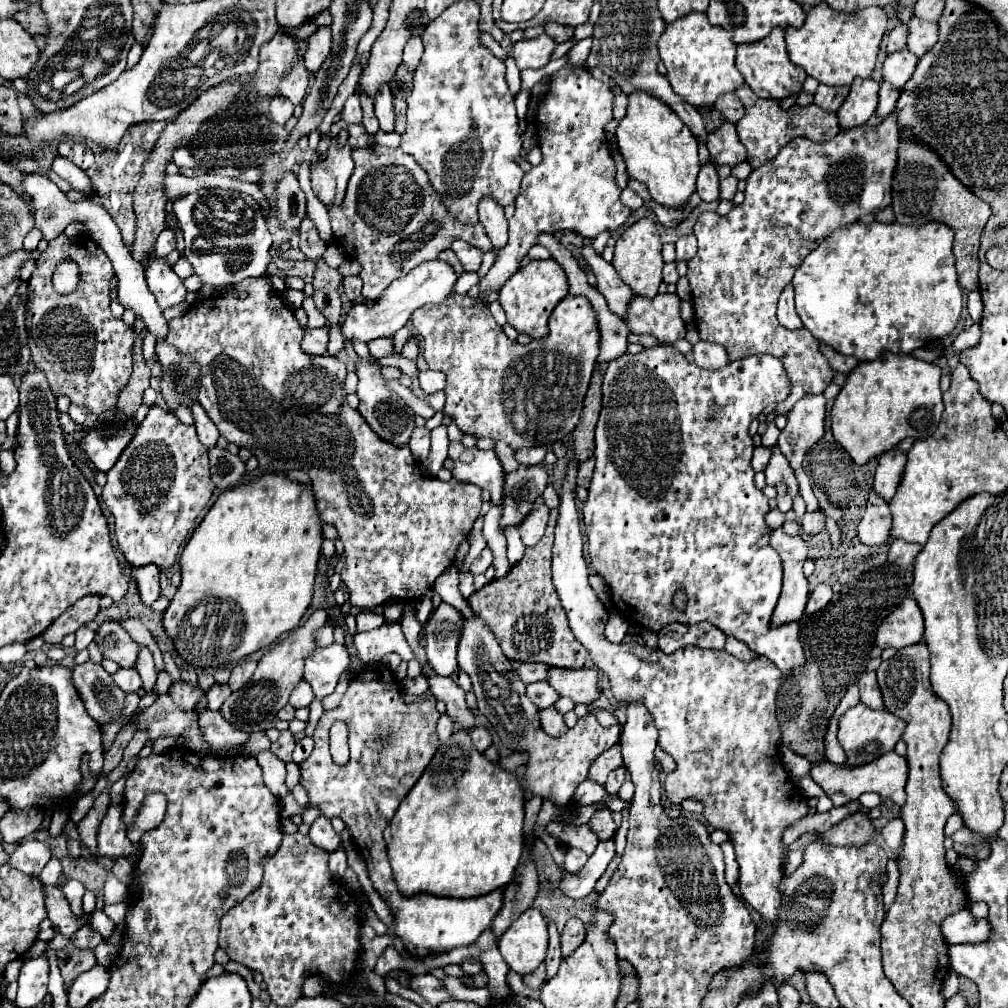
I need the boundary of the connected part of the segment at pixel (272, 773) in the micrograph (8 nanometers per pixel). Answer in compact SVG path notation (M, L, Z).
M270 750L260 752L260 754L256 756L256 760L258 760L260 768L264 770L264 784L268 786L268 790L270 790L274 796L282 798L282 796L288 792L288 788L286 788L286 784L284 784L284 778L286 778L284 762L280 762Z

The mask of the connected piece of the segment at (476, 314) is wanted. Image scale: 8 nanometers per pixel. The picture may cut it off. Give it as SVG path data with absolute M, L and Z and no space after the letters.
M452 294L442 304L426 304L412 316L412 326L424 344L424 358L430 370L446 374L444 414L456 418L460 430L476 430L478 438L506 442L512 450L530 446L552 446L568 438L576 428L582 400L598 354L598 332L592 306L584 296L566 296L550 316L550 334L522 346L510 340L496 324L488 306L480 306L468 294Z

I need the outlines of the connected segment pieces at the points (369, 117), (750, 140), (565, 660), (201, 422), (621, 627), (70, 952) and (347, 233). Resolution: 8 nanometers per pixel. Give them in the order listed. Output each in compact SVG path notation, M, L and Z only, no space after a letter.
M362 94L360 98L362 98L362 110L364 110L362 126L366 128L366 132L370 134L370 138L374 138L376 132L380 130L380 128L378 128L378 118L376 118L376 114L374 114L374 106L372 106L372 102L368 102L368 98L364 98L364 94Z
M742 84L734 92L742 100L744 110L746 110L744 116L736 122L736 130L738 130L738 136L740 136L740 142L746 146L746 152L748 152L746 160L748 160L748 164L754 170L760 168L760 166L764 166L766 162L770 162L780 152L780 146L788 144L796 136L806 136L806 138L814 138L816 142L818 140L822 142L822 140L834 138L840 132L840 124L838 124L836 112L822 110L816 104L808 104L808 106L794 104L788 110L784 110L780 106L780 100L758 98L746 84Z
M556 510L550 512L550 522L542 540L536 546L526 548L524 558L518 564L514 564L506 576L492 580L482 590L476 590L468 602L478 614L478 618L496 636L508 658L520 662L544 662L548 666L558 668L582 668L588 652L574 638L568 626L566 612L560 604L550 574L554 524Z
M194 402L194 404L190 406L190 410L192 410L192 416L194 416L194 426L196 426L196 430L198 430L198 440L200 440L206 448L214 446L216 440L218 440L218 436L220 436L216 424L208 418L206 410L202 410L200 404Z
M612 614L608 624L606 624L606 632L604 636L612 642L612 644L620 644L626 636L626 630L628 630L628 620L618 616L618 614Z
M68 944L60 952L60 970L62 970L62 978L64 978L64 990L68 992L70 982L76 978L76 974L82 974L84 970L92 968L94 964L96 964L94 952L80 950L74 944Z
M370 144L352 150L352 156L356 166L348 182L346 198L336 210L330 210L330 220L336 240L340 240L346 254L362 266L364 298L378 298L384 288L408 274L414 266L434 260L440 250L448 248L452 238L462 238L484 252L492 250L484 226L460 226L460 222L448 214L426 170L410 154L404 154L400 148L390 150L380 144Z

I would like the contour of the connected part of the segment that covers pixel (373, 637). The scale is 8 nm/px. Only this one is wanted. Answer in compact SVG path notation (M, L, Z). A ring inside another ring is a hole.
M384 622L380 628L370 632L358 632L354 636L354 646L358 650L358 658L366 664L382 660L384 654L396 652L402 660L418 660L412 648L408 646L402 628L398 622Z

